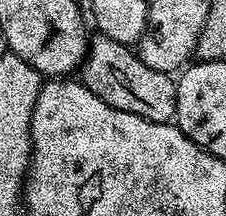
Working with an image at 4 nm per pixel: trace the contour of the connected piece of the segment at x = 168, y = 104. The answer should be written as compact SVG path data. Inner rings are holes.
M93 36L88 42L88 55L78 73L79 80L98 99L110 103L110 107L118 107L118 111L130 111L142 119L150 119L154 123L171 122L176 115L176 81L162 71L154 71L154 67L146 67L142 59L129 46L118 43L109 37Z

